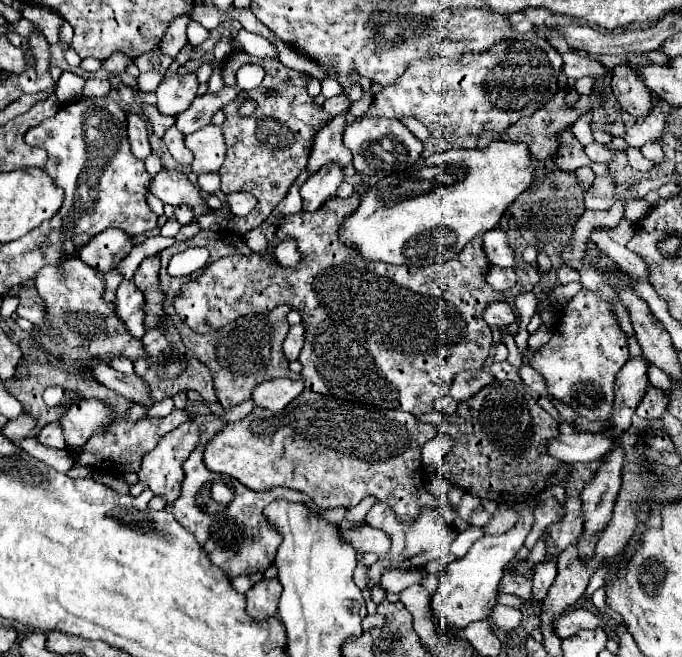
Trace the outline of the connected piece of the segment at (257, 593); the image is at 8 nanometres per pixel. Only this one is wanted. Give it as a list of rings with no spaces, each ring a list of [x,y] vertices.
[[[276,579],[258,581],[246,593],[246,599],[248,599],[246,611],[248,611],[248,615],[256,621],[262,621],[270,615],[276,615],[278,597],[280,597],[280,581],[276,581]]]

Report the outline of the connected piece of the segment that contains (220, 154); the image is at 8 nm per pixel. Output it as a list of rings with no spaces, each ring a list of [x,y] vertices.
[[[210,125],[210,137],[212,137],[212,145],[204,145],[204,153],[196,153],[196,167],[192,167],[196,175],[218,171],[224,161],[226,149],[224,149],[222,129]]]

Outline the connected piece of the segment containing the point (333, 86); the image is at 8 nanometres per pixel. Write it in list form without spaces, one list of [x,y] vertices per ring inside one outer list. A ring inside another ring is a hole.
[[[324,79],[322,81],[322,95],[326,97],[326,99],[330,99],[330,97],[336,97],[336,95],[340,95],[342,93],[342,87],[338,85],[338,81],[336,79]]]

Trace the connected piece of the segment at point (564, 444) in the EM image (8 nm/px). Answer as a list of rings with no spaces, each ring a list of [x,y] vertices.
[[[560,433],[548,443],[548,453],[564,463],[598,461],[612,451],[612,439],[604,433]]]

